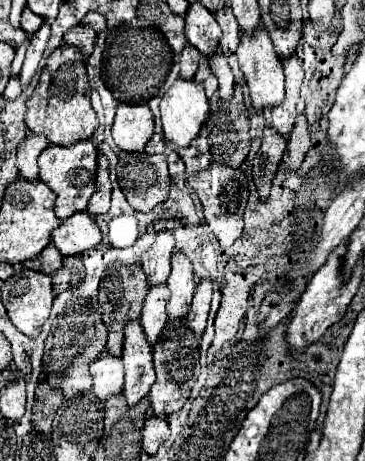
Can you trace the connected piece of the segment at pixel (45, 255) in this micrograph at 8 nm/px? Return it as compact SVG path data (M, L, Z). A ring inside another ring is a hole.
M49 242L49 246L45 246L45 250L41 252L41 256L29 260L29 262L23 262L25 268L33 268L33 270L41 270L43 274L47 276L53 276L59 268L61 268L61 260L63 256L59 254L59 250Z

